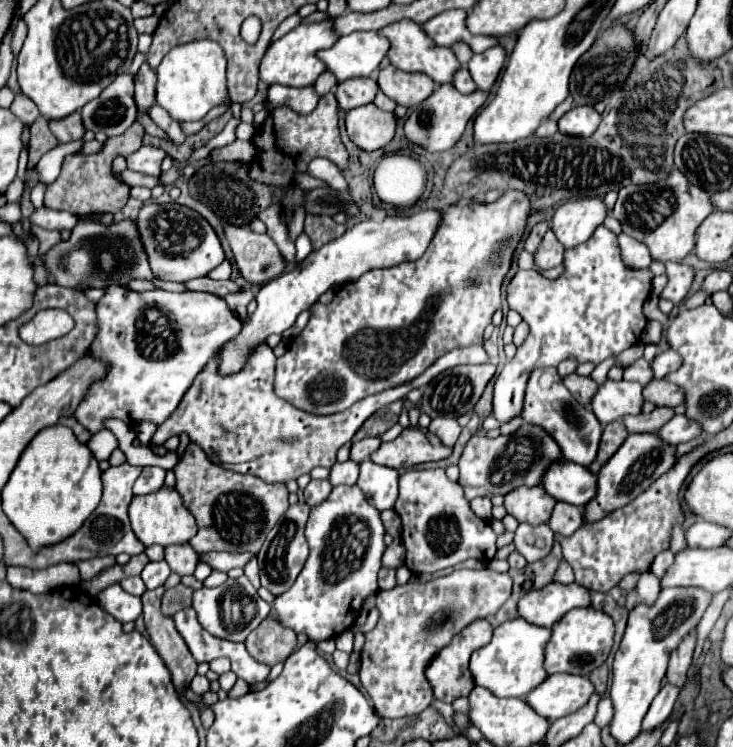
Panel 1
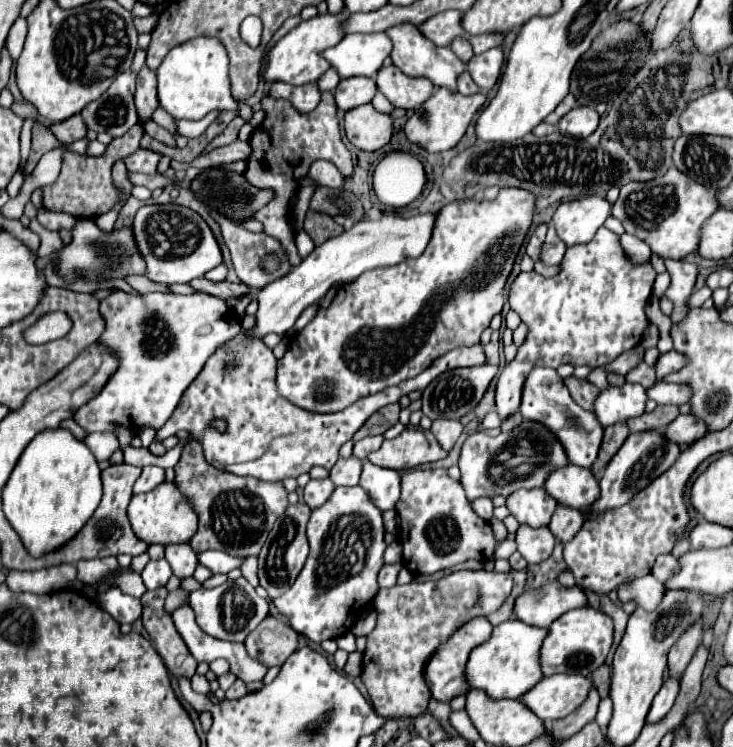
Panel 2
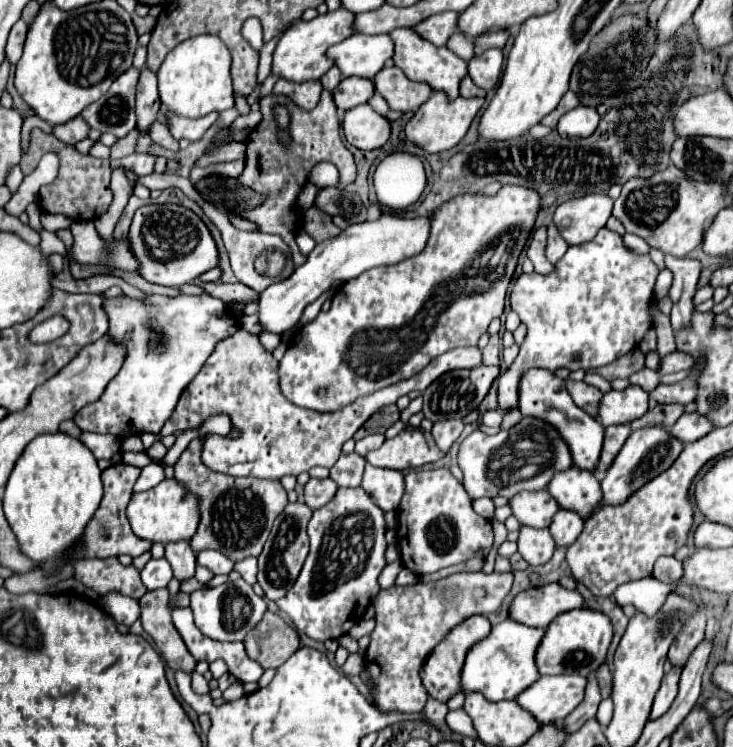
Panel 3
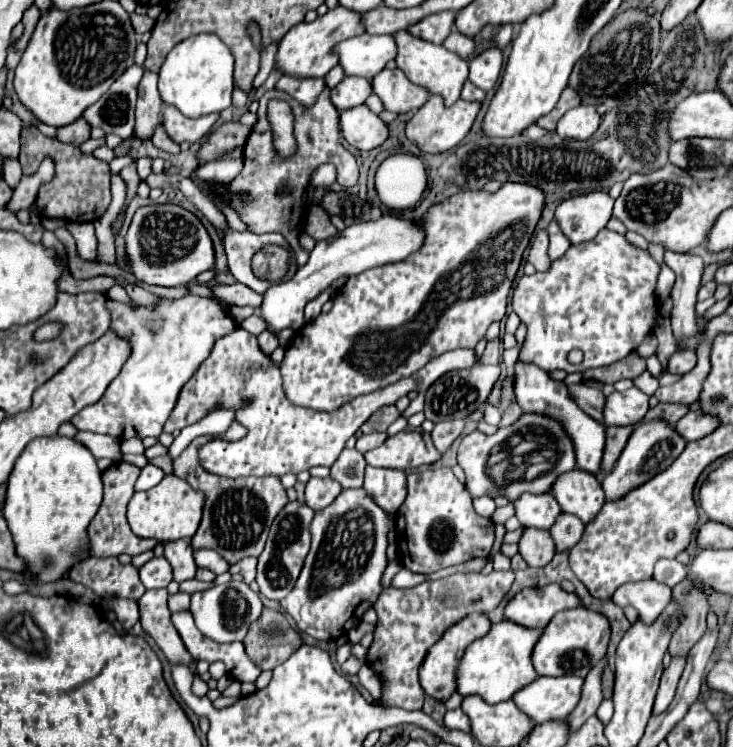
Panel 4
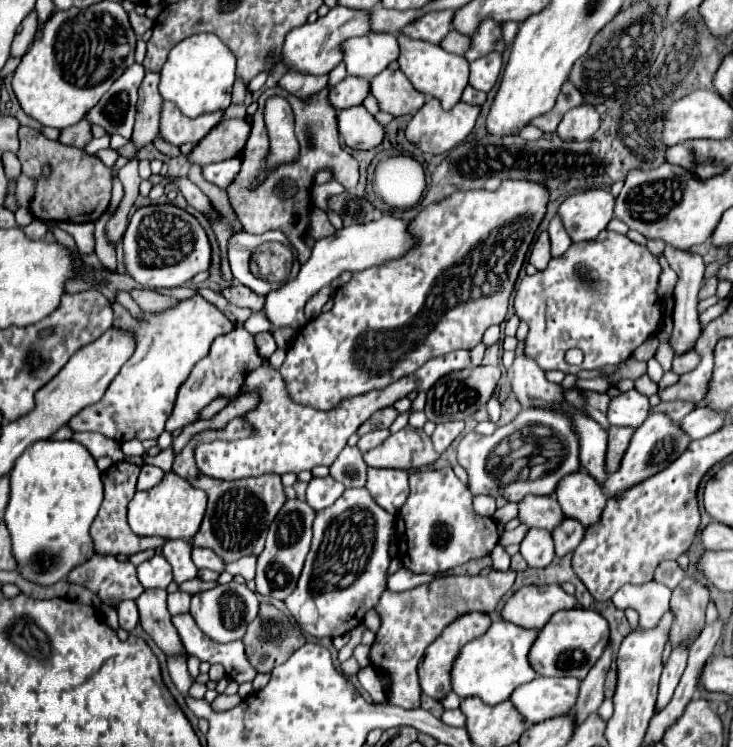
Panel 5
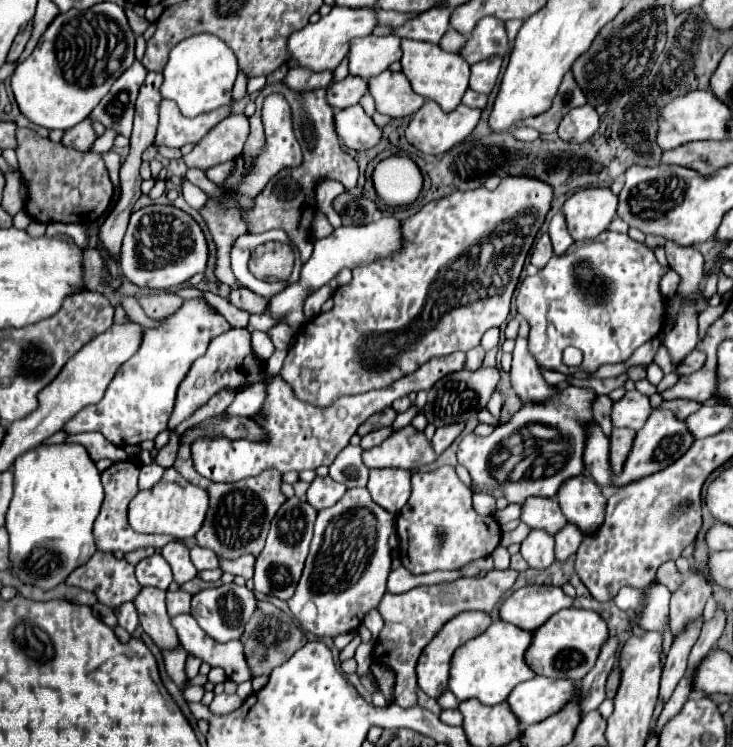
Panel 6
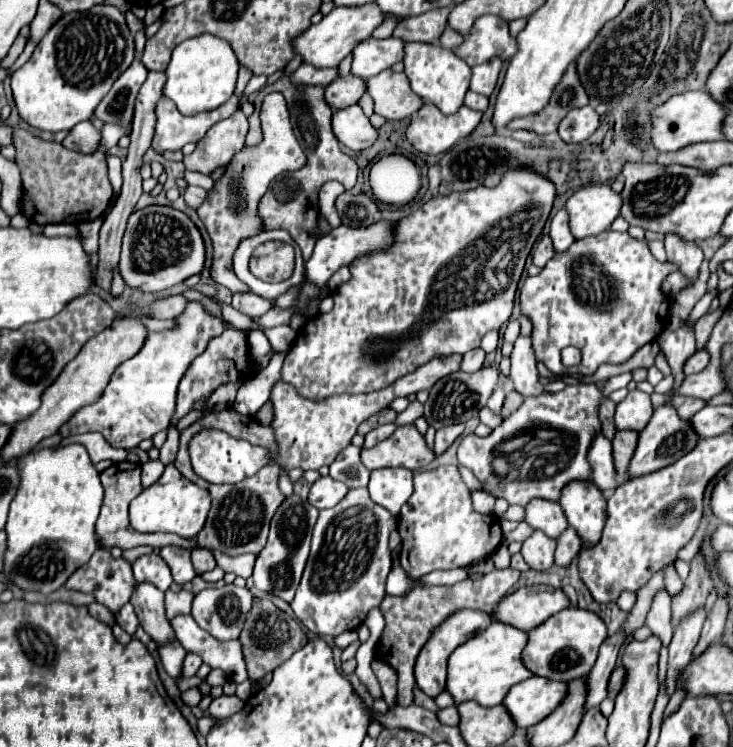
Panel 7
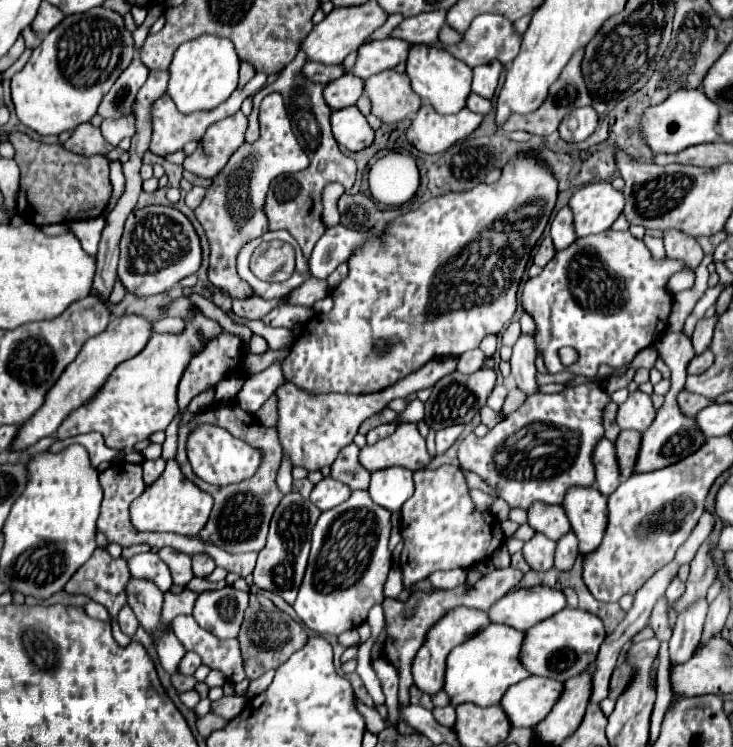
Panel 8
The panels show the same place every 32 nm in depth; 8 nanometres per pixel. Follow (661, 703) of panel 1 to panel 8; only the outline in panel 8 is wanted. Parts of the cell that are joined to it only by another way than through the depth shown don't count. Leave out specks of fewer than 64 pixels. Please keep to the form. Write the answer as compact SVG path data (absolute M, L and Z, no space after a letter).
M700 600L678 616L674 634L670 638L670 664L682 664L684 660L692 658L692 652L700 642L706 612L708 604L706 600Z

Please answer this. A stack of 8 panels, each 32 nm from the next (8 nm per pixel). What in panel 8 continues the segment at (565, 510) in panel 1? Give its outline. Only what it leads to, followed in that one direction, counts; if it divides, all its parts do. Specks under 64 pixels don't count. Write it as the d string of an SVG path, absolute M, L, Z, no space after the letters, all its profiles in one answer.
M570 530L568 534L564 534L560 540L558 540L558 548L556 548L556 562L554 566L558 570L570 570L574 560L578 556L578 540L576 540L576 534Z

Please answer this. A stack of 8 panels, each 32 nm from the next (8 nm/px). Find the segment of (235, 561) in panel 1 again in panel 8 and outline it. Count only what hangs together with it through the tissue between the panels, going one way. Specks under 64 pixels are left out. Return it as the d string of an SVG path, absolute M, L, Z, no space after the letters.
M192 556L192 570L194 570L194 576L206 576L210 574L212 570L216 568L214 560L210 556Z

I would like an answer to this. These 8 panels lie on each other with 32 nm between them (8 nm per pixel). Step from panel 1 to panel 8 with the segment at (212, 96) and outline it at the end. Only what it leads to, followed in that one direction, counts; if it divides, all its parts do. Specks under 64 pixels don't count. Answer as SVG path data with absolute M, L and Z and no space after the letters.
M202 34L196 40L188 40L180 44L180 48L174 52L172 64L168 68L170 80L166 94L184 114L198 110L212 110L220 106L224 100L228 100L230 94L236 90L238 68L240 68L240 60L236 56L232 42L212 34Z

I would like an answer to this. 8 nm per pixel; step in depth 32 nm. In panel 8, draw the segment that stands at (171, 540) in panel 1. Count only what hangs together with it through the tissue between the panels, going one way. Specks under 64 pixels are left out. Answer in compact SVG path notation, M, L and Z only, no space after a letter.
M168 460L162 476L132 502L130 518L132 526L140 532L174 532L182 536L198 536L198 532L204 528L208 520L210 510L212 510L212 496L196 488L196 484L192 484L180 472L176 460Z

